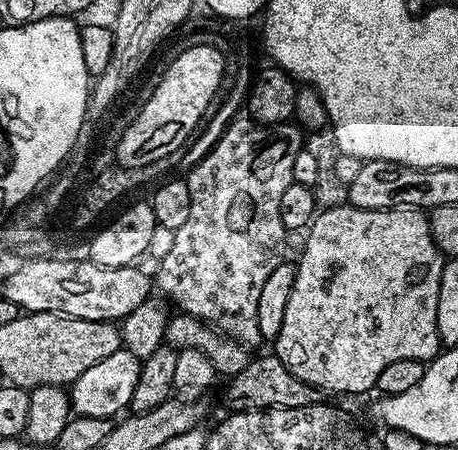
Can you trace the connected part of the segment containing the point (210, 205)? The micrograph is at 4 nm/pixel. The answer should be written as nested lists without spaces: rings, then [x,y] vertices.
[[[245,119],[246,121],[231,120],[226,126],[224,135],[214,144],[214,150],[210,152],[199,165],[195,165],[189,170],[188,176],[185,178],[188,183],[188,192],[192,195],[192,208],[188,214],[188,220],[185,221],[184,227],[174,230],[174,238],[172,239],[172,251],[168,251],[168,255],[164,255],[158,262],[158,277],[156,273],[156,289],[158,289],[163,298],[171,306],[177,307],[181,312],[186,313],[190,317],[195,317],[206,322],[207,325],[214,326],[219,334],[225,335],[237,341],[239,345],[247,347],[255,347],[254,345],[263,344],[264,338],[260,335],[260,327],[256,323],[256,307],[260,303],[260,290],[264,288],[264,279],[268,279],[268,275],[272,275],[272,271],[276,271],[278,265],[283,264],[286,253],[286,237],[288,230],[284,227],[284,223],[280,223],[280,198],[284,196],[284,191],[289,185],[294,184],[294,176],[292,175],[292,162],[296,160],[296,155],[304,148],[304,133],[297,124],[283,123],[281,125],[259,125],[253,119]]]

